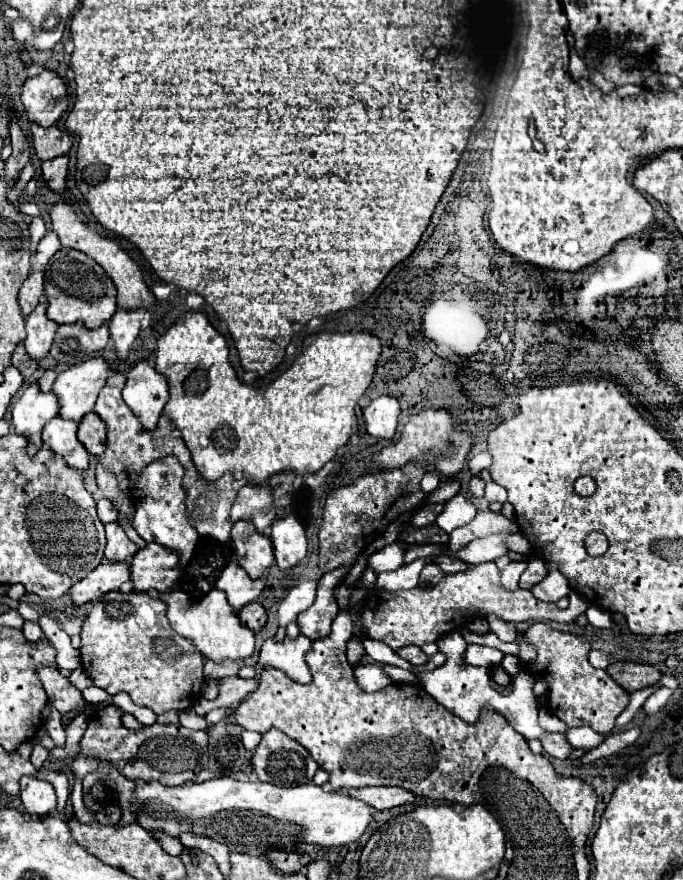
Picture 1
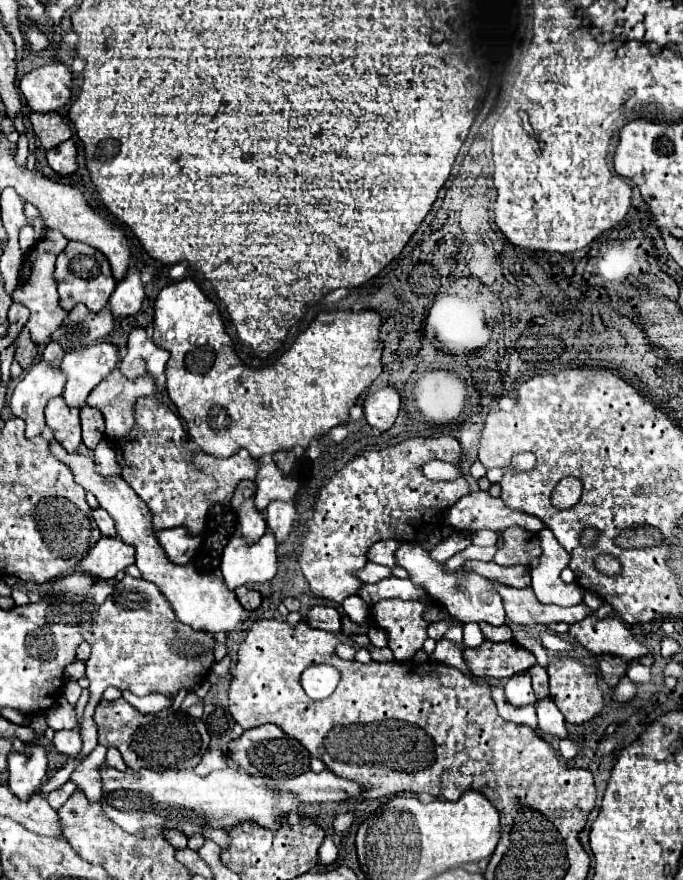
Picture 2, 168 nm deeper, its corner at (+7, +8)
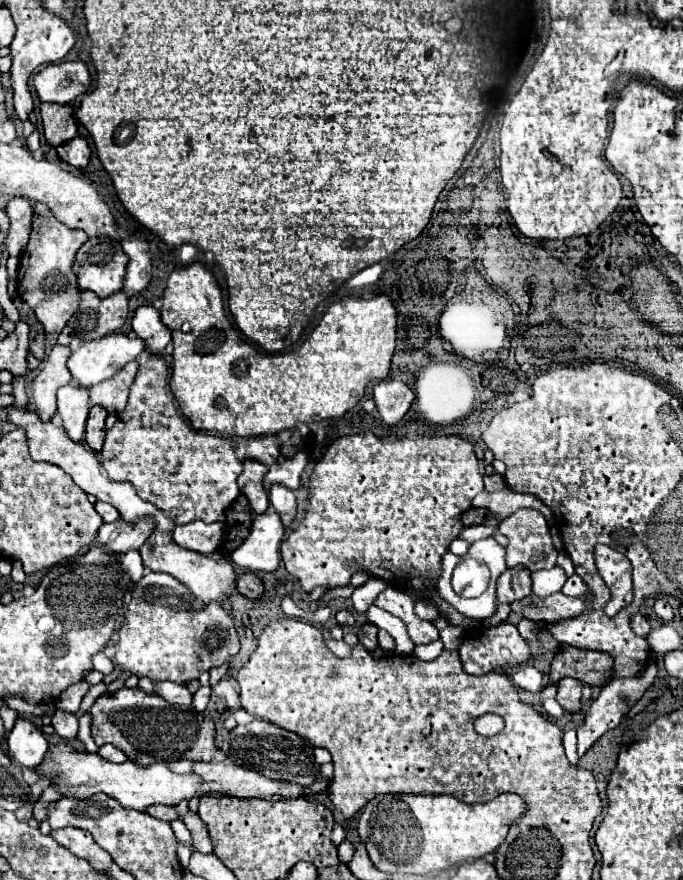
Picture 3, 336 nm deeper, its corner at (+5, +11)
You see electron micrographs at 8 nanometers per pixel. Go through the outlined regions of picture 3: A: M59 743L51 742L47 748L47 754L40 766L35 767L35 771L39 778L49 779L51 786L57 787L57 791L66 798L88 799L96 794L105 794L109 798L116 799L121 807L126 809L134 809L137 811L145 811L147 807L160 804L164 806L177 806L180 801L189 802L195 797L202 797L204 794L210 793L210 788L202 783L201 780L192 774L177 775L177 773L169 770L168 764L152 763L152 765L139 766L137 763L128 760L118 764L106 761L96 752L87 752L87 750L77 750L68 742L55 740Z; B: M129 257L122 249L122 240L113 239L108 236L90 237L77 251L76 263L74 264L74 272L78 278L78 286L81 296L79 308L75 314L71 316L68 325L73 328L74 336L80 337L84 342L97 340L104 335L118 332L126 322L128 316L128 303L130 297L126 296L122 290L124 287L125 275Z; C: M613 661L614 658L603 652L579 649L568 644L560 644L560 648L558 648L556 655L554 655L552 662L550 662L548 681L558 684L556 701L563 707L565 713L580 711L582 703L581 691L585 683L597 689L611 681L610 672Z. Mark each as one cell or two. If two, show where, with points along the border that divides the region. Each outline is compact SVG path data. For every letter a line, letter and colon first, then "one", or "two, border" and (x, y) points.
A: one
B: two, border (122, 290), (117, 290), (103, 297), (99, 297), (92, 290), (84, 290), (82, 292)
C: two, border (557, 683), (566, 676), (576, 678), (584, 683)

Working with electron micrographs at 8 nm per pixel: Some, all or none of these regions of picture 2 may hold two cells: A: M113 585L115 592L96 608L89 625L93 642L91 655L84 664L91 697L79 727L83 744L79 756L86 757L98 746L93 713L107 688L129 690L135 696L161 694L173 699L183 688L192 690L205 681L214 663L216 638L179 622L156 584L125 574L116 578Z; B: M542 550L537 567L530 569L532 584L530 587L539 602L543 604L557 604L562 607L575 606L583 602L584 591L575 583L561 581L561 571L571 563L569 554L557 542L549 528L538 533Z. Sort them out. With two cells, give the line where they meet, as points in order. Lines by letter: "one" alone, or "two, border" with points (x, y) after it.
A: one
B: one

